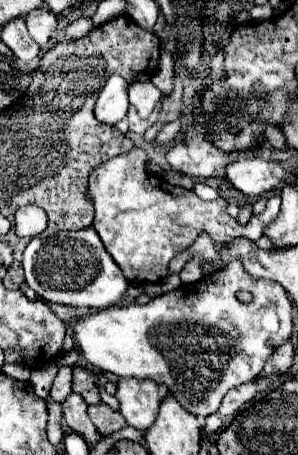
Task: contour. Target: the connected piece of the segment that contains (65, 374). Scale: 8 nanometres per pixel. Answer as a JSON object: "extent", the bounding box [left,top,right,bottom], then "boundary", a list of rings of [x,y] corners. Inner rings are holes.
{"extent":[51,367,71,403],"boundary":[[[61,367],[61,371],[57,373],[53,385],[51,385],[51,399],[55,399],[57,403],[63,403],[65,397],[71,393],[71,367]]]}

